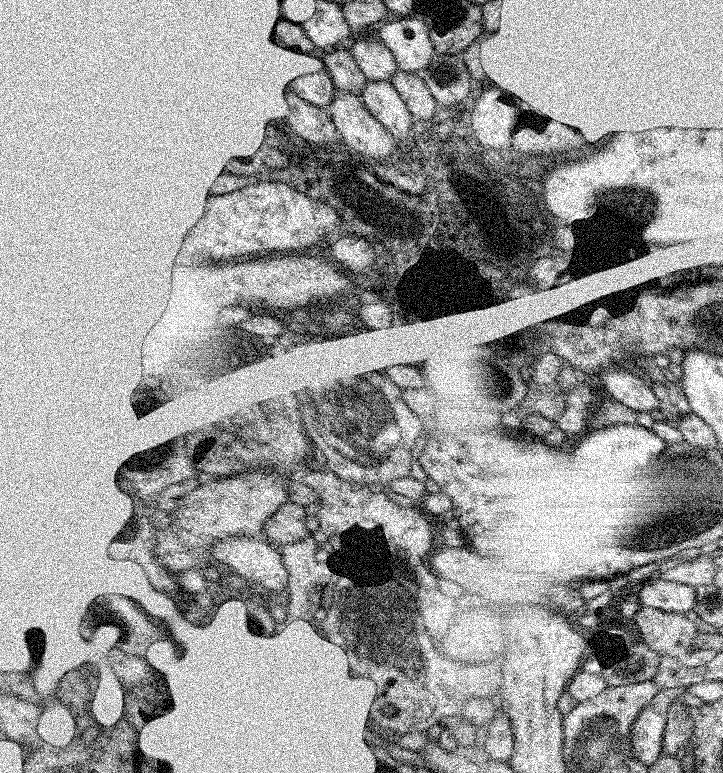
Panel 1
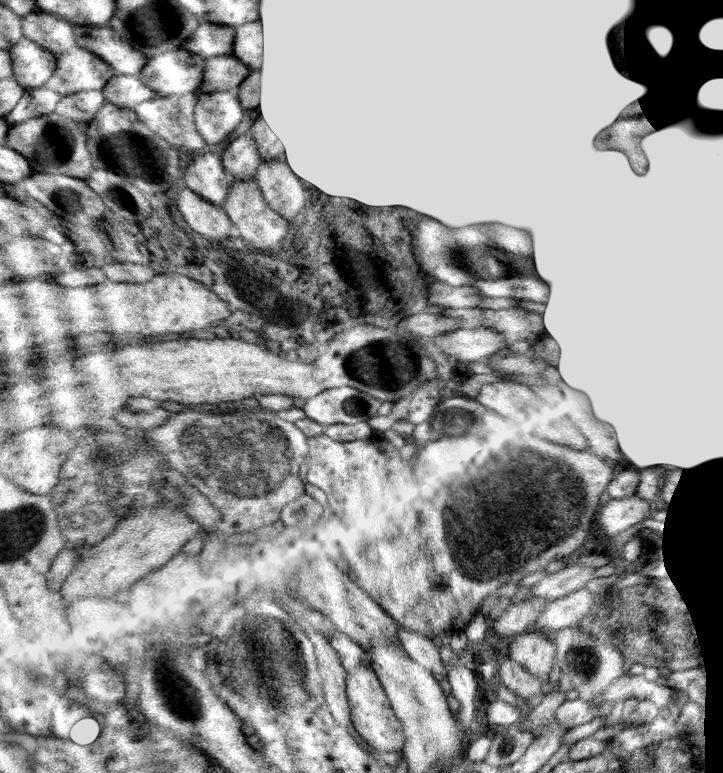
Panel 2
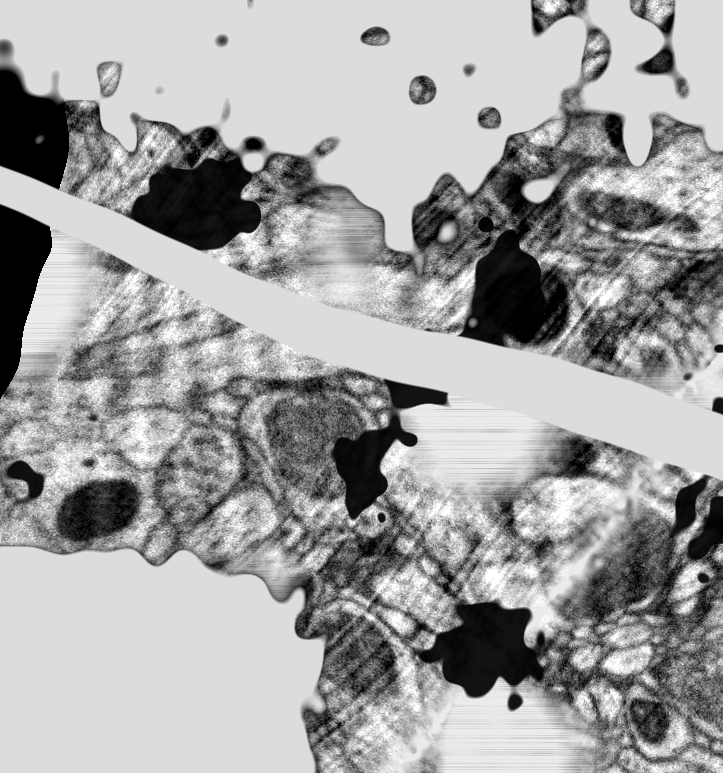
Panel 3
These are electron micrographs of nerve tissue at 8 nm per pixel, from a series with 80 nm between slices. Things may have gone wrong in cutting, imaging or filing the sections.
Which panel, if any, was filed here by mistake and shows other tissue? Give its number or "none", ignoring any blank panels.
none

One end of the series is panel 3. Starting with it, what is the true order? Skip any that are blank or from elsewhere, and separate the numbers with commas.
3, 2, 1

